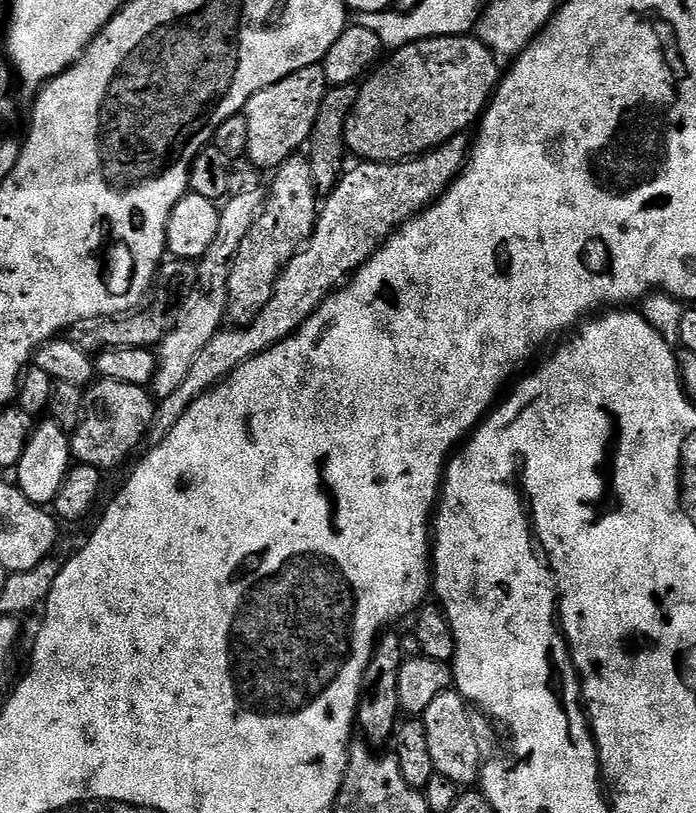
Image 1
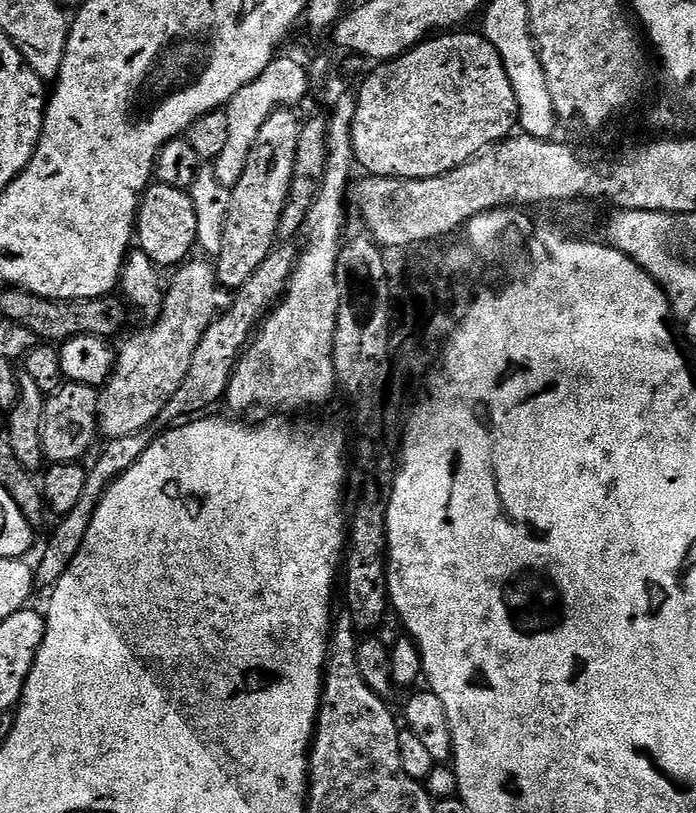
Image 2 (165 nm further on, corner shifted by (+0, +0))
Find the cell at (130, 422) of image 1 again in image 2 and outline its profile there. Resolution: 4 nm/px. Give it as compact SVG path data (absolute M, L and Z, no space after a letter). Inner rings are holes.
M65 382L59 390L51 393L44 402L42 444L44 457L52 464L70 464L83 461L84 455L97 447L96 439L101 439L100 404L102 396L97 389L85 384ZM96 444L96 445L95 445Z

